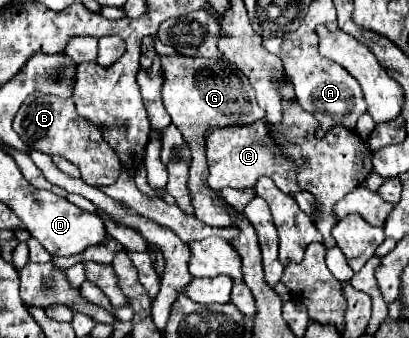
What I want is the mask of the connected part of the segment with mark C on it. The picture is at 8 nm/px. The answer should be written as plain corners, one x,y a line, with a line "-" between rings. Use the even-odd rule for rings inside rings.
256,121
254,125
244,127
226,127
226,129
210,129
206,135
206,153
210,163
208,185
214,191
224,187
232,189
248,189
254,187
258,177
270,177
276,187
284,193
300,191
296,183
296,165
292,159
284,157
282,147
270,135
270,125
266,121

